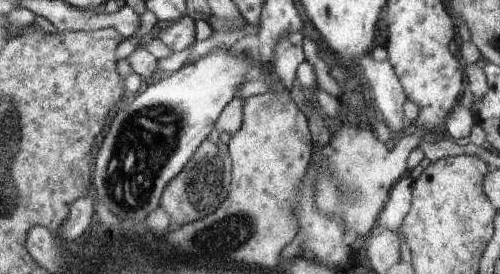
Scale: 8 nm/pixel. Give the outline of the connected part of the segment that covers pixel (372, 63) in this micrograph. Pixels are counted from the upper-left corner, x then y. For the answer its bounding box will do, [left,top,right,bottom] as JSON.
[358,54,411,132]

